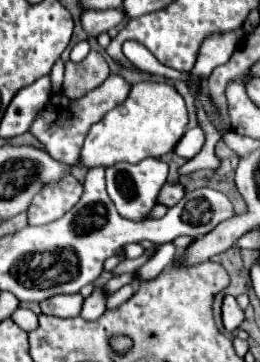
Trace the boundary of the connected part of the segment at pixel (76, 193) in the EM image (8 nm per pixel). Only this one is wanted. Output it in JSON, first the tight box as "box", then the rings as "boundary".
{"box":[28,175,84,225],"boundary":[[[66,175],[66,179],[58,183],[48,183],[38,197],[32,199],[28,213],[28,225],[44,225],[52,223],[64,213],[68,213],[82,197],[84,187],[74,175]]]}

